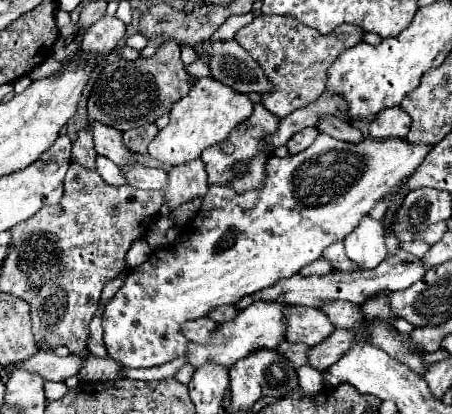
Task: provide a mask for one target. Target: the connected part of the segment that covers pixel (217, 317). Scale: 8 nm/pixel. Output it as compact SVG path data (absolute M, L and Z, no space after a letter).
M217 306L217 308L211 310L211 314L207 314L207 318L215 320L215 322L227 322L227 320L235 318L237 312L239 312L239 310L237 310L235 306Z

